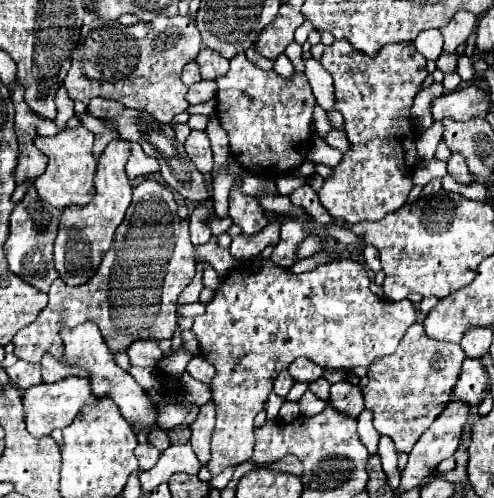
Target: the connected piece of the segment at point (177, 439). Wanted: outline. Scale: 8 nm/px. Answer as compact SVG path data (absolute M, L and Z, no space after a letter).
M180 425L180 427L174 427L174 429L168 431L170 443L174 443L174 445L190 443L190 435L192 435L192 431L190 431L190 427L186 427L186 425Z

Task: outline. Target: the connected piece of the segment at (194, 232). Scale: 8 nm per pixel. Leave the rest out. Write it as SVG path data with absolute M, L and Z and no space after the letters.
M212 197L196 205L194 213L190 215L190 239L194 245L204 245L212 237L212 229L208 229L208 217L212 217Z

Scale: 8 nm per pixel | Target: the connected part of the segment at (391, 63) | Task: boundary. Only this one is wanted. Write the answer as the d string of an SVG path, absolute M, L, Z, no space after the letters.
M336 39L324 49L320 59L334 77L336 109L346 123L346 137L352 143L350 155L344 155L334 175L324 181L318 197L332 217L344 217L348 223L382 221L388 213L400 209L412 185L412 171L418 165L410 125L410 107L426 79L426 59L418 55L412 43L384 45L376 57L362 55L348 39Z

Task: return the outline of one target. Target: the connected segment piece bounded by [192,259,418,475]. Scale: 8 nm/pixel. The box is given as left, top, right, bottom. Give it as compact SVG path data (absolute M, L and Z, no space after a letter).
M262 259L260 267L254 269L250 261L244 261L242 265L236 265L222 281L220 289L216 291L214 299L206 305L206 313L200 315L200 317L194 317L194 325L192 325L192 333L196 335L198 343L200 343L200 349L202 349L202 355L208 363L214 365L216 369L216 375L210 383L210 391L212 391L212 401L216 405L216 427L214 427L214 433L212 433L212 457L208 461L208 471L212 475L218 475L222 473L226 467L230 465L238 465L238 463L244 463L250 455L252 455L252 441L254 441L254 417L264 409L264 403L268 399L268 395L272 393L272 383L274 379L278 377L280 371L288 369L288 365L296 359L296 357L308 357L312 359L314 363L318 363L320 367L324 369L352 369L356 365L360 367L370 367L376 359L380 357L386 357L386 355L392 355L400 343L400 339L404 337L406 329L418 321L418 311L414 307L412 301L404 299L404 301L382 301L380 297L376 297L372 291L370 291L370 277L368 277L368 271L366 267L360 263L360 261L354 261L354 259L340 259L340 261L332 261L332 263L326 263L326 265L320 265L316 267L314 271L308 271L308 273L292 273L290 269L284 269L284 267L278 267L276 263L272 263L270 259Z

